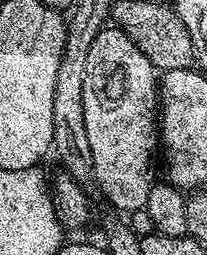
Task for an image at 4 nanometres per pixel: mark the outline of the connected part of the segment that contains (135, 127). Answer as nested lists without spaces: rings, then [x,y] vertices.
[[[114,25],[106,26],[95,37],[95,41],[91,41],[91,49],[87,49],[87,70],[83,73],[83,125],[87,131],[87,145],[91,147],[91,161],[93,162],[93,177],[95,187],[105,194],[105,199],[110,203],[112,210],[117,213],[128,213],[144,207],[147,197],[151,193],[155,182],[153,176],[153,150],[159,147],[159,119],[155,112],[159,107],[159,75],[154,70],[151,61],[147,59],[140,51],[138,45],[131,41],[127,33],[123,32]]]

